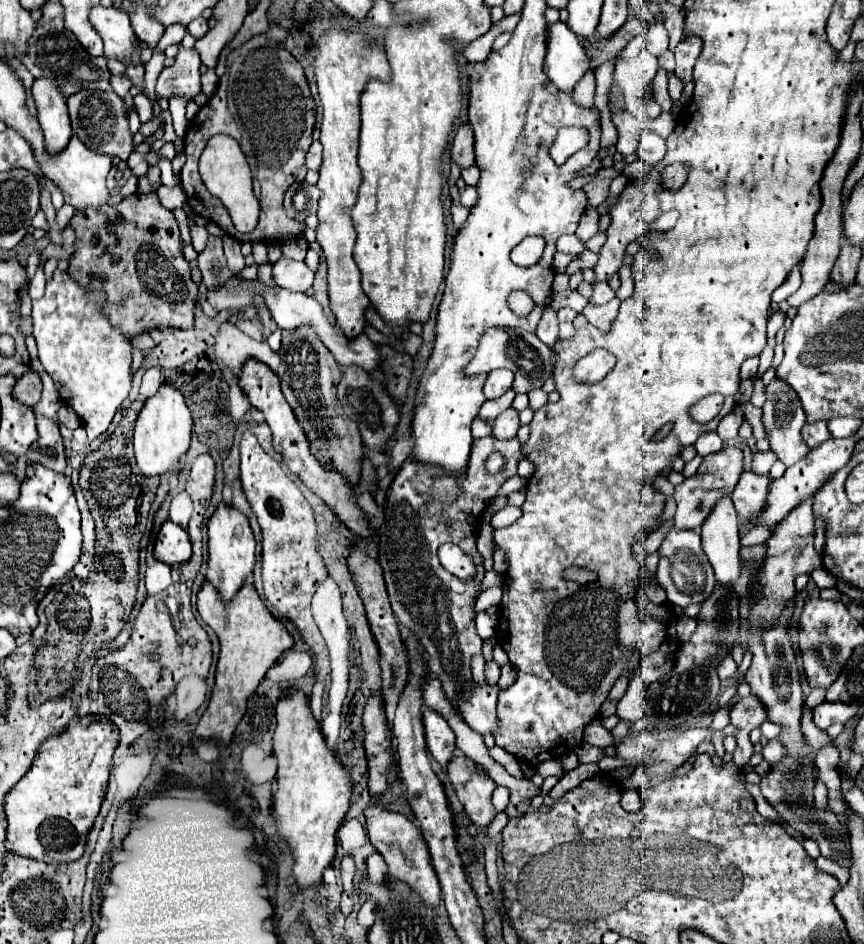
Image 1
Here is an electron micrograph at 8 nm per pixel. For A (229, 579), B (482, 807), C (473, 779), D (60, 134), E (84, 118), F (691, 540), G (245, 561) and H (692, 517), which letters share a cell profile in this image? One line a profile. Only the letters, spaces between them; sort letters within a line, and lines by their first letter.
A G
B C
D
E
F
H

